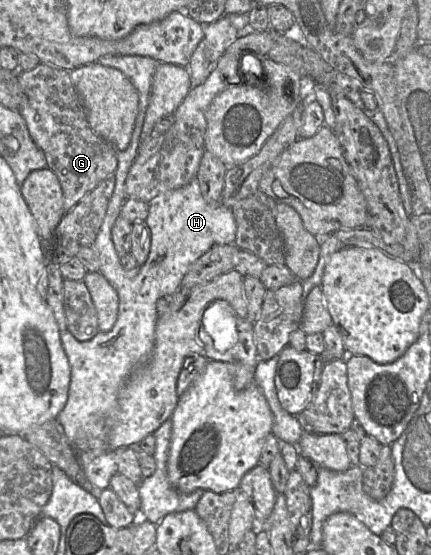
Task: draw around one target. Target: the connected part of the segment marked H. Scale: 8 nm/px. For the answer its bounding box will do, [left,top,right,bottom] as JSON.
[56,55,237,490]

